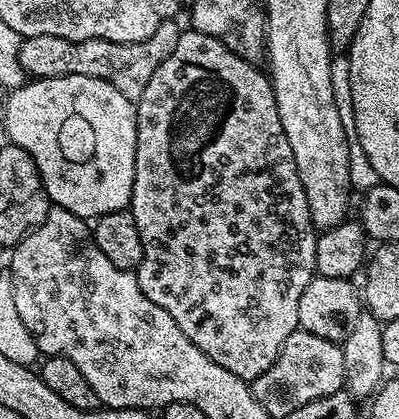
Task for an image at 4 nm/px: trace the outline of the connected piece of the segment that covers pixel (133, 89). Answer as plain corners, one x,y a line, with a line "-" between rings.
173,20
163,22
151,38
143,38
143,42
107,42
99,38
90,40
68,40
55,38
51,34
42,36
26,36
22,39
17,62
21,69
33,78
55,78
67,74
83,74
87,78
103,78
103,82
111,82
123,98
136,101
147,90
147,82
151,82
151,74
163,66
163,62
175,50
175,42
179,42
182,29
176,28

